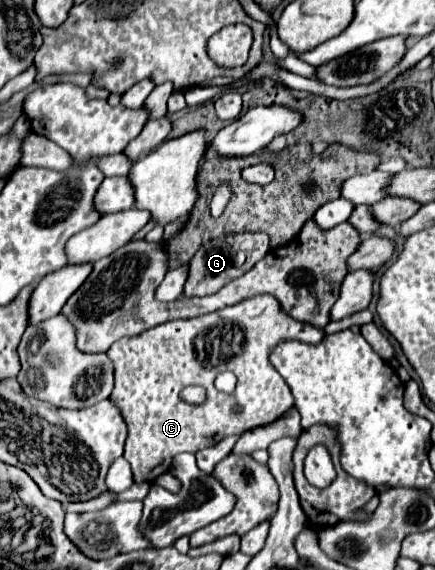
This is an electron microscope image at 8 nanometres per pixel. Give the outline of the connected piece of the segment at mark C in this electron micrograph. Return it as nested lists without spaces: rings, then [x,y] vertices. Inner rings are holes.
[[[269,295],[251,297],[247,301],[241,301],[237,305],[223,307],[219,311],[199,315],[195,319],[177,319],[167,321],[161,325],[155,325],[153,329],[147,329],[135,337],[123,337],[111,345],[107,355],[115,363],[115,389],[111,393],[111,401],[117,403],[121,409],[121,415],[127,421],[129,437],[125,443],[125,459],[131,463],[133,479],[135,483],[143,481],[155,481],[159,475],[167,473],[171,469],[171,461],[177,453],[189,451],[197,453],[205,447],[211,447],[219,443],[223,437],[229,435],[241,435],[249,429],[269,425],[281,417],[281,413],[287,413],[293,407],[293,397],[279,373],[269,363],[269,351],[285,341],[285,339],[299,339],[303,343],[319,343],[325,337],[323,329],[315,329],[313,325],[307,325],[303,321],[295,321],[287,313],[283,313],[279,301]],[[221,371],[233,371],[237,375],[237,387],[231,395],[219,393],[213,387],[215,375]],[[187,385],[201,385],[207,389],[207,401],[199,407],[187,405],[179,399],[181,389]]]

